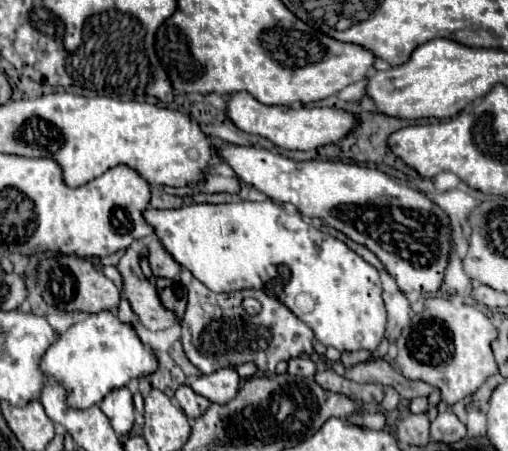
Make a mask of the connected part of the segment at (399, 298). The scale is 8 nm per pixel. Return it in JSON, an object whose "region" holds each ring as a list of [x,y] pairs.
{"region":[[[384,292],[384,304],[388,310],[388,326],[386,326],[386,340],[396,342],[400,332],[410,324],[410,302],[402,292],[388,294]]]}

